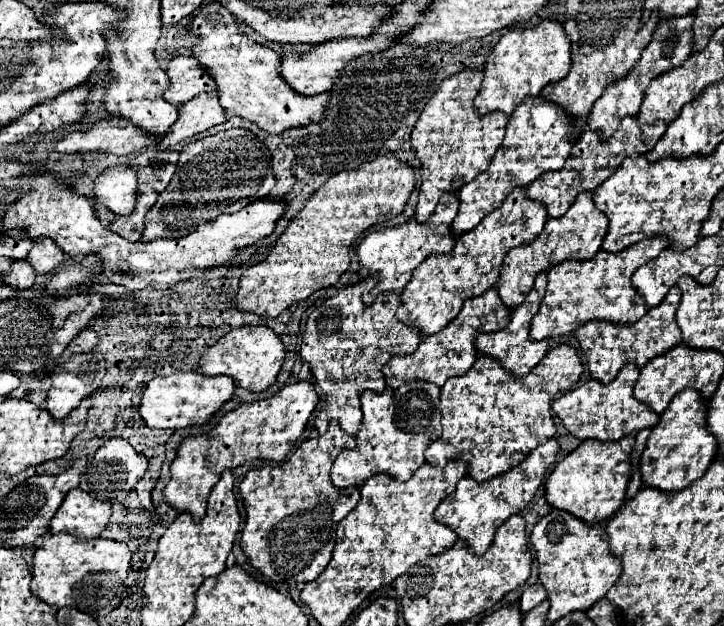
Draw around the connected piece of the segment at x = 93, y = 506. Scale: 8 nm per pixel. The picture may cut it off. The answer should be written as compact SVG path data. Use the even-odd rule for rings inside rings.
M81 488L71 490L57 514L53 516L49 530L51 534L71 534L77 538L95 538L101 536L111 518L111 504L91 498Z

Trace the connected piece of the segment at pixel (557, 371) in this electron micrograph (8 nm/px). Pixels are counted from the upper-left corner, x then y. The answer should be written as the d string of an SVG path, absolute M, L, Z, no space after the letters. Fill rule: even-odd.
M557 344L553 350L549 350L545 354L545 358L527 376L521 376L521 378L517 374L511 374L509 370L505 370L499 364L499 360L495 360L493 356L481 354L467 374L449 378L445 382L445 386L441 388L443 434L439 440L435 440L427 448L427 454L425 454L427 462L443 468L449 460L465 460L469 464L469 476L475 478L477 482L489 480L497 474L511 470L531 450L535 450L535 446L539 446L541 442L545 442L551 436L555 436L551 404L555 402L555 398L559 398L559 394L563 390L571 390L575 386L581 372L583 372L581 358L579 358L577 350L569 344Z

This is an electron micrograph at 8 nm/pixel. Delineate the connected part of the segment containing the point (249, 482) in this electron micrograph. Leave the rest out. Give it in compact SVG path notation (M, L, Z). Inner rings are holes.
M331 420L325 434L305 440L293 452L293 456L285 460L285 464L253 468L241 480L239 490L247 514L245 528L241 532L241 548L249 556L253 568L261 570L271 582L311 582L329 564L335 548L335 524L343 520L361 498L357 486L335 488L331 482L333 460L343 448L355 448L355 436L349 436L345 430L341 430L337 420Z

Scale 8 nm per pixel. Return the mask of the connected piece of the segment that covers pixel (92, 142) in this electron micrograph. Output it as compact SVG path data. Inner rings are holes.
M105 118L95 122L89 130L67 132L61 140L53 142L55 152L59 154L87 154L87 152L105 152L105 154L137 154L143 148L149 148L157 138L143 138L131 122L125 118Z

